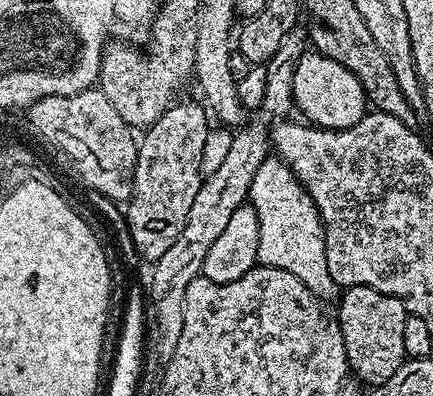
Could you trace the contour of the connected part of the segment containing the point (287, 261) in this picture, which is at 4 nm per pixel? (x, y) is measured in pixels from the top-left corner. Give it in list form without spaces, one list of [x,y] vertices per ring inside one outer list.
[[[268,156],[258,168],[251,184],[249,205],[255,209],[259,217],[259,262],[264,266],[293,272],[297,280],[301,280],[301,284],[305,284],[305,288],[309,288],[309,292],[313,292],[313,296],[319,299],[320,303],[334,303],[337,298],[337,287],[333,276],[329,276],[329,266],[325,264],[323,221],[319,218],[313,200],[295,178],[295,173],[278,157]]]

